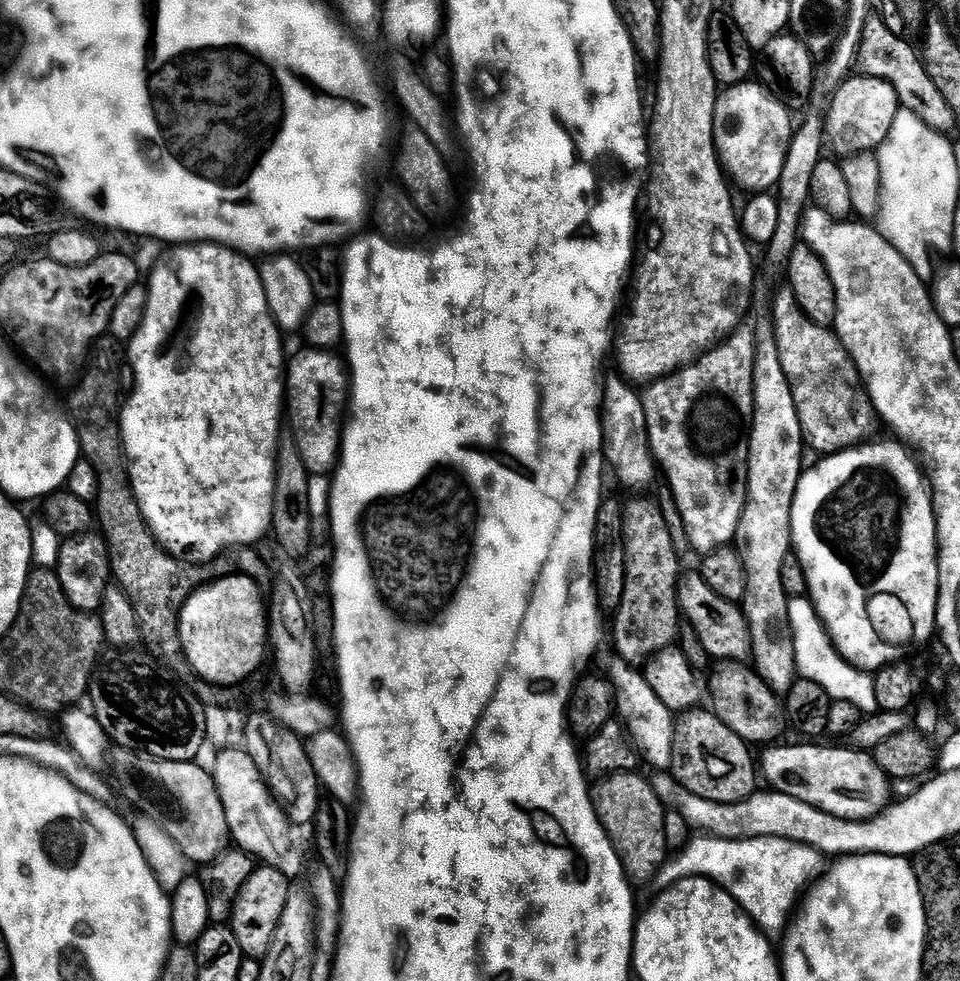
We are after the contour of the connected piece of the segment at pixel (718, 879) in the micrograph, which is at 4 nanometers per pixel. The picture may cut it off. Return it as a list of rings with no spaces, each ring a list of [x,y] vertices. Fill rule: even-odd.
[[[712,834],[712,844],[720,844],[720,852],[712,852],[712,864],[716,864],[716,876],[712,882],[726,889],[739,902],[741,908],[748,913],[758,928],[770,934],[783,931],[797,907],[803,890],[811,881],[810,875],[814,872],[814,866],[810,863],[808,856],[810,854],[806,852],[802,852],[804,853],[802,855],[794,854],[795,843],[776,836],[730,840]]]

